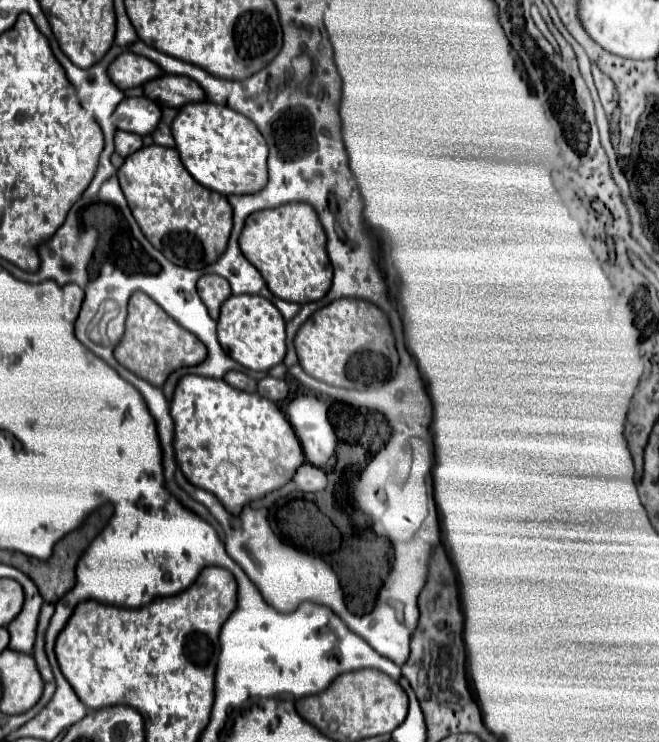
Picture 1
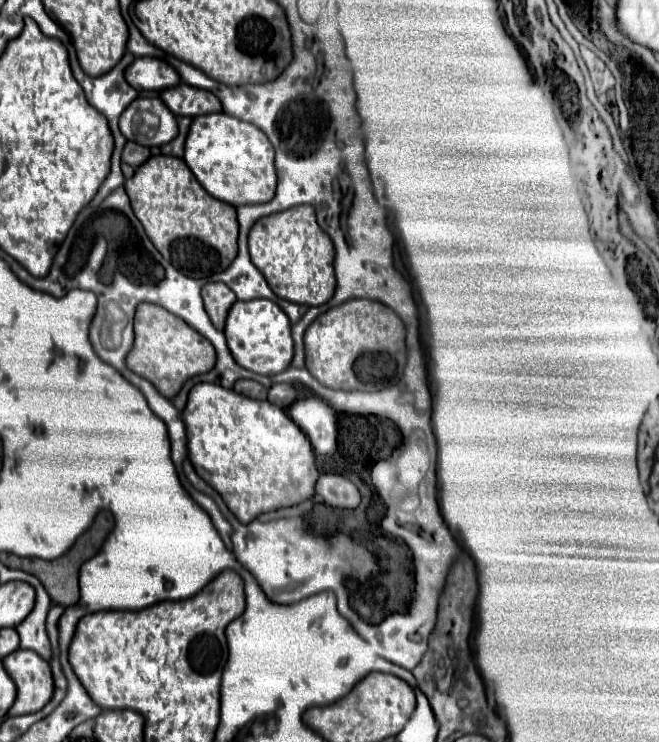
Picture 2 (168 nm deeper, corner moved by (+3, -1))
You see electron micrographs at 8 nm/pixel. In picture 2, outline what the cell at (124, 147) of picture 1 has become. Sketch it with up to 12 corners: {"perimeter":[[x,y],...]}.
{"perimeter":[[132,143],[124,145],[122,161],[138,167],[150,157],[148,147]]}

